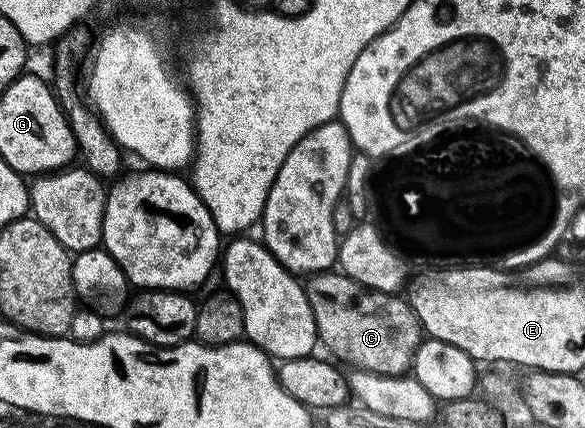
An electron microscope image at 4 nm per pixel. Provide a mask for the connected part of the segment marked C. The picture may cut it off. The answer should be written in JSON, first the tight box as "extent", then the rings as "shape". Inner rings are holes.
{"extent":[304,268,424,376],"shape":[[[334,268],[309,275],[304,289],[312,308],[318,342],[326,345],[335,359],[347,362],[347,367],[377,374],[402,376],[413,367],[424,331],[405,297],[369,290]]]}

